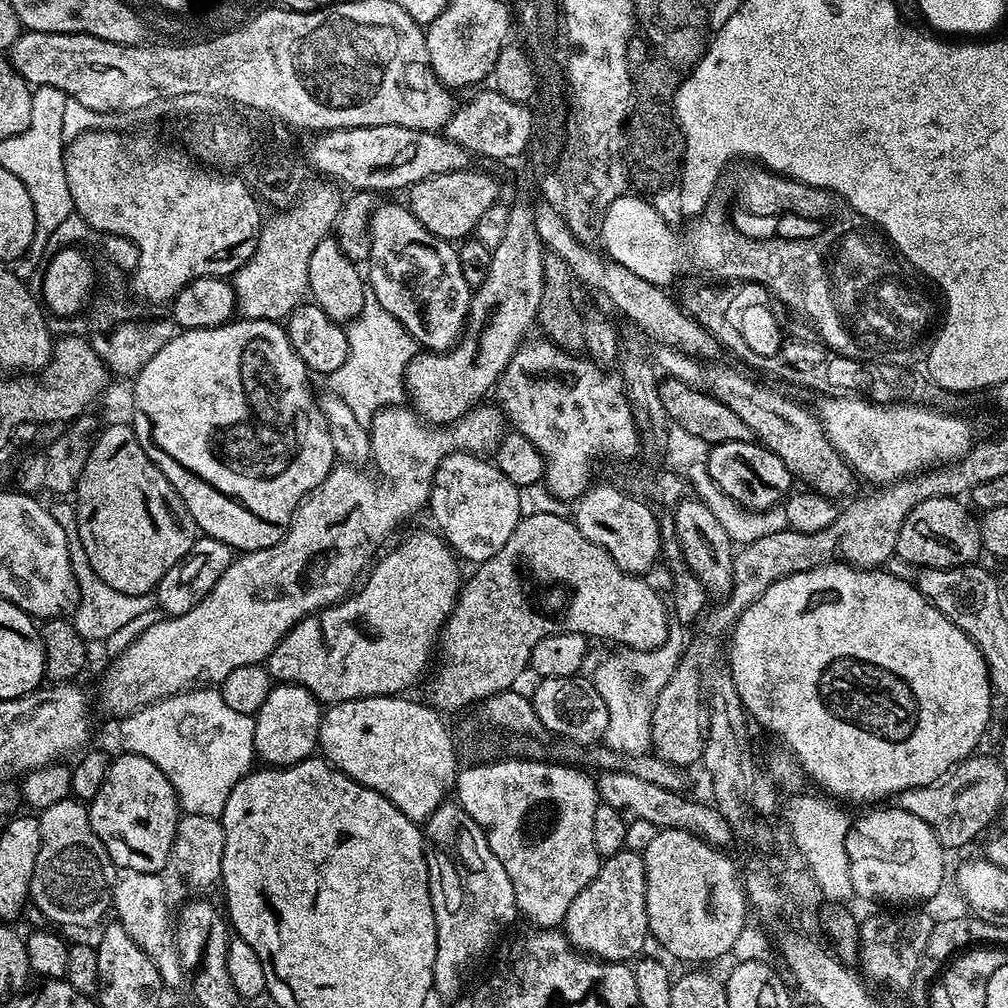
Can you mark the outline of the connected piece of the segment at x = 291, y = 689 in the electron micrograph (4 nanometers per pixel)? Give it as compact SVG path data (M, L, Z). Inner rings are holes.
M277 683L270 690L270 698L266 698L266 702L262 702L262 710L258 710L254 717L256 721L254 726L256 756L259 759L264 759L263 763L268 766L287 766L309 759L318 748L321 715L322 705L315 696L310 694L310 690L306 690L297 684Z

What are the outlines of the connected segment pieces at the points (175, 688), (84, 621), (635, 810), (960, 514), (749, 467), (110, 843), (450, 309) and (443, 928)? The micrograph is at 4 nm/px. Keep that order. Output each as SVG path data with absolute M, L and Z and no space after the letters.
M481 403L451 427L429 426L408 406L389 406L377 412L370 425L370 460L371 463L376 463L376 468L380 471L380 484L368 476L363 476L359 467L333 467L329 476L297 508L288 533L273 548L237 555L226 574L218 578L214 590L210 590L210 594L206 594L206 598L202 598L198 606L186 610L186 614L181 616L160 618L164 620L150 625L109 666L108 673L100 680L101 706L110 715L116 716L115 718L123 718L154 703L155 700L177 696L180 692L191 692L193 688L219 685L226 678L226 674L230 674L230 670L238 670L238 666L264 664L280 639L299 620L315 616L324 608L331 608L353 591L352 583L361 579L362 573L373 559L371 550L364 548L364 543L382 543L399 526L400 520L414 515L420 507L423 509L429 503L435 470L444 458L454 450L473 454L495 453L506 435L506 417L499 407L489 404Z
M71 503L51 505L50 511L54 522L62 526L62 534L66 534L66 546L70 554L72 569L76 575L76 581L80 587L80 604L74 613L74 623L81 637L85 641L104 640L116 632L123 630L127 624L135 622L139 616L147 614L154 608L153 601L148 596L131 596L114 590L114 586L106 586L98 574L94 574L94 566L86 558L86 550L82 550L82 538L78 538L78 518L76 509Z
M601 771L595 777L596 790L603 803L614 806L629 817L652 822L657 830L677 828L695 832L705 842L721 850L727 849L728 843L733 843L731 828L727 824L726 818L717 810L715 803L704 803L689 795L681 794L679 791L663 789L662 786L656 786L647 775L635 776L634 773L628 771Z
M935 496L910 510L898 534L896 556L921 568L957 568L977 563L982 556L980 525L977 517L968 513L969 505L950 496Z
M756 440L711 445L706 467L710 478L714 478L714 482L731 500L741 508L754 512L777 507L794 488L794 477L783 465L782 459Z
M120 754L117 760L115 757L87 810L94 834L106 846L108 857L117 869L160 874L164 867L169 867L182 809L174 786L170 786L166 774L150 758L131 754Z
M377 203L372 211L370 230L370 254L366 261L366 284L371 295L402 326L421 349L430 352L446 352L456 347L464 335L464 324L468 321L468 307L472 301L473 289L463 278L458 251L449 241L439 240L403 203Z
M441 804L422 831L428 858L430 902L436 915L432 983L435 995L455 997L461 991L459 976L495 942L496 935L512 919L517 919L516 895L506 866L498 862L486 834L461 804Z

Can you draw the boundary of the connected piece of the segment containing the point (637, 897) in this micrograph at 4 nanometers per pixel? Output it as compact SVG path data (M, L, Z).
M625 850L607 857L590 886L586 886L586 890L582 890L582 894L570 902L562 931L571 947L597 961L628 962L639 957L643 953L640 951L644 943L650 940L643 855Z

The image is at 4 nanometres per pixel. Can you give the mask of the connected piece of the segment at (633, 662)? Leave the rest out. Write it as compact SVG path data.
M672 622L668 626L668 637L661 648L655 648L649 652L633 651L630 656L624 656L605 676L595 677L594 683L606 702L606 710L610 710L610 722L606 726L606 734L603 743L608 749L618 752L625 758L640 756L646 753L652 746L652 731L650 730L651 717L647 711L639 712L632 701L632 692L624 681L624 676L640 676L640 684L649 694L655 694L666 686L666 682L674 674L680 657L686 647L684 640L685 629L679 623Z

